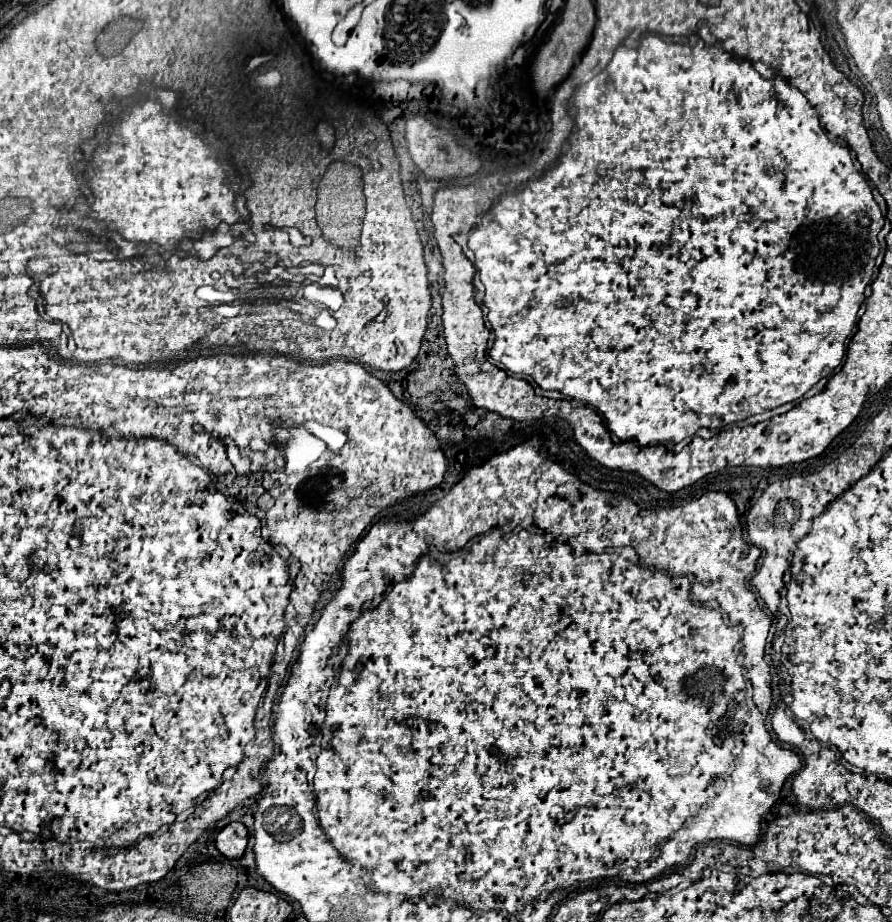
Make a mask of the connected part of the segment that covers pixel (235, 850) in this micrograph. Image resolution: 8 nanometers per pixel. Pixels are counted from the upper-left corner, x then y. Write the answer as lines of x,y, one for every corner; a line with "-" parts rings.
229,823
219,831
215,845
225,857
239,859
245,853
247,839
249,839
249,833
243,823

